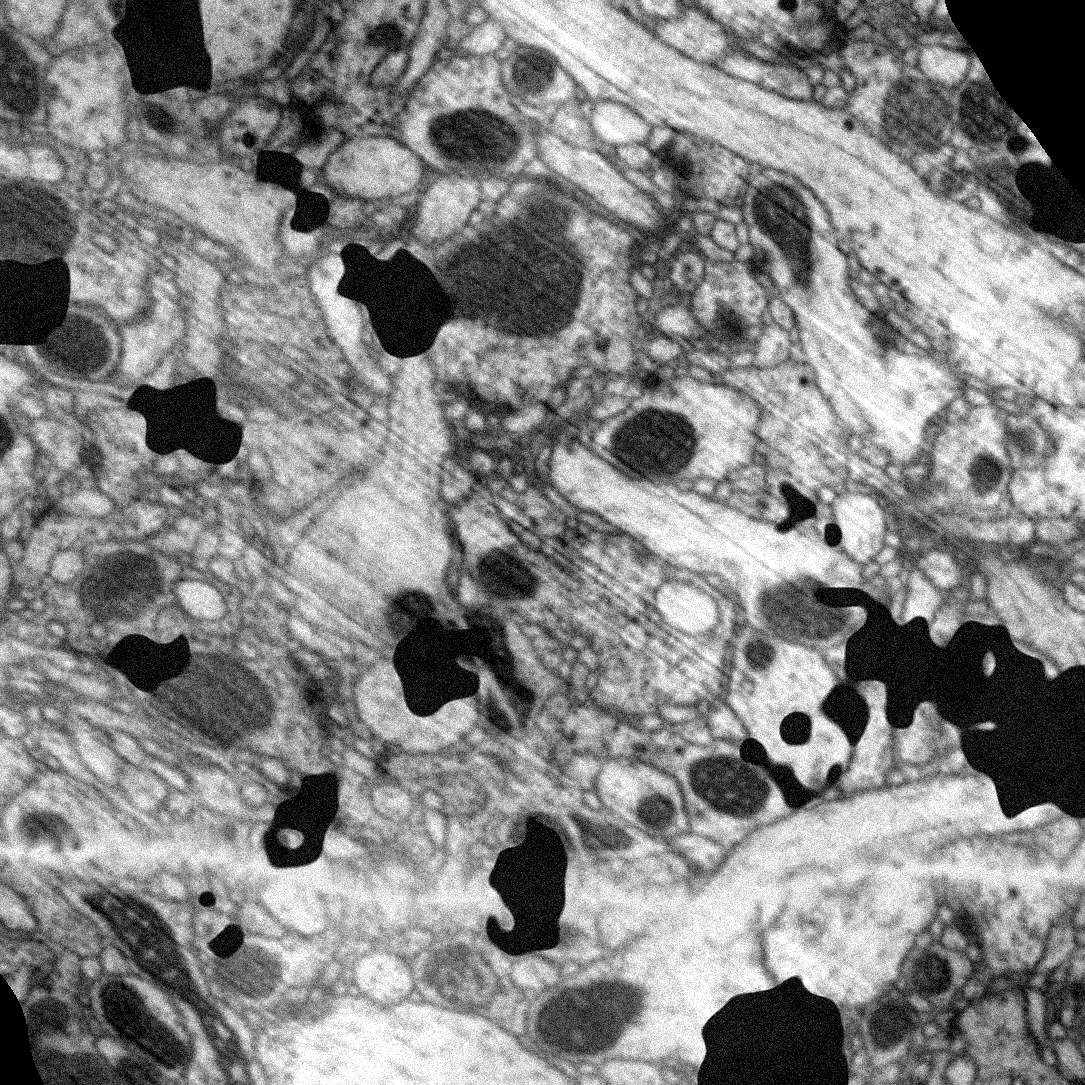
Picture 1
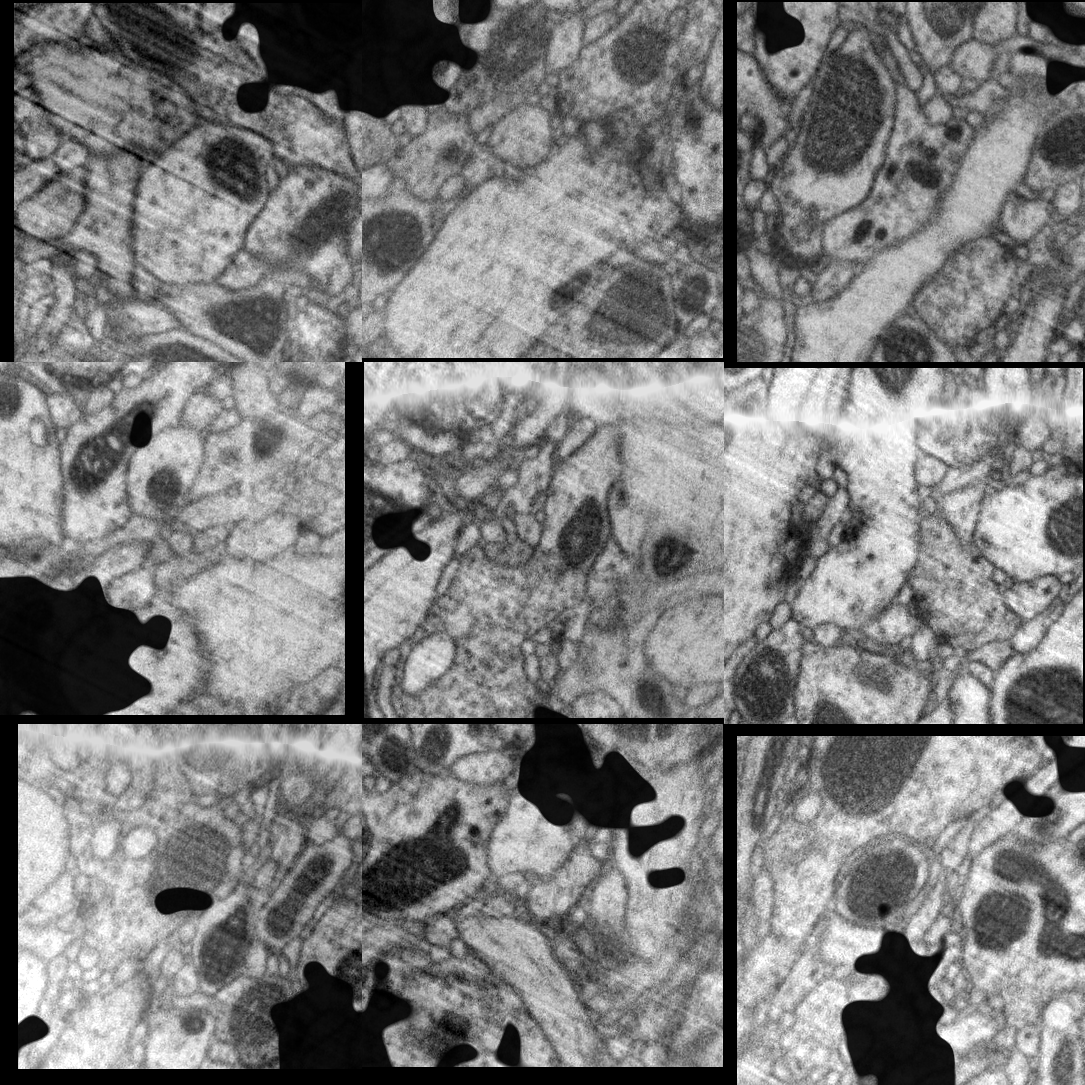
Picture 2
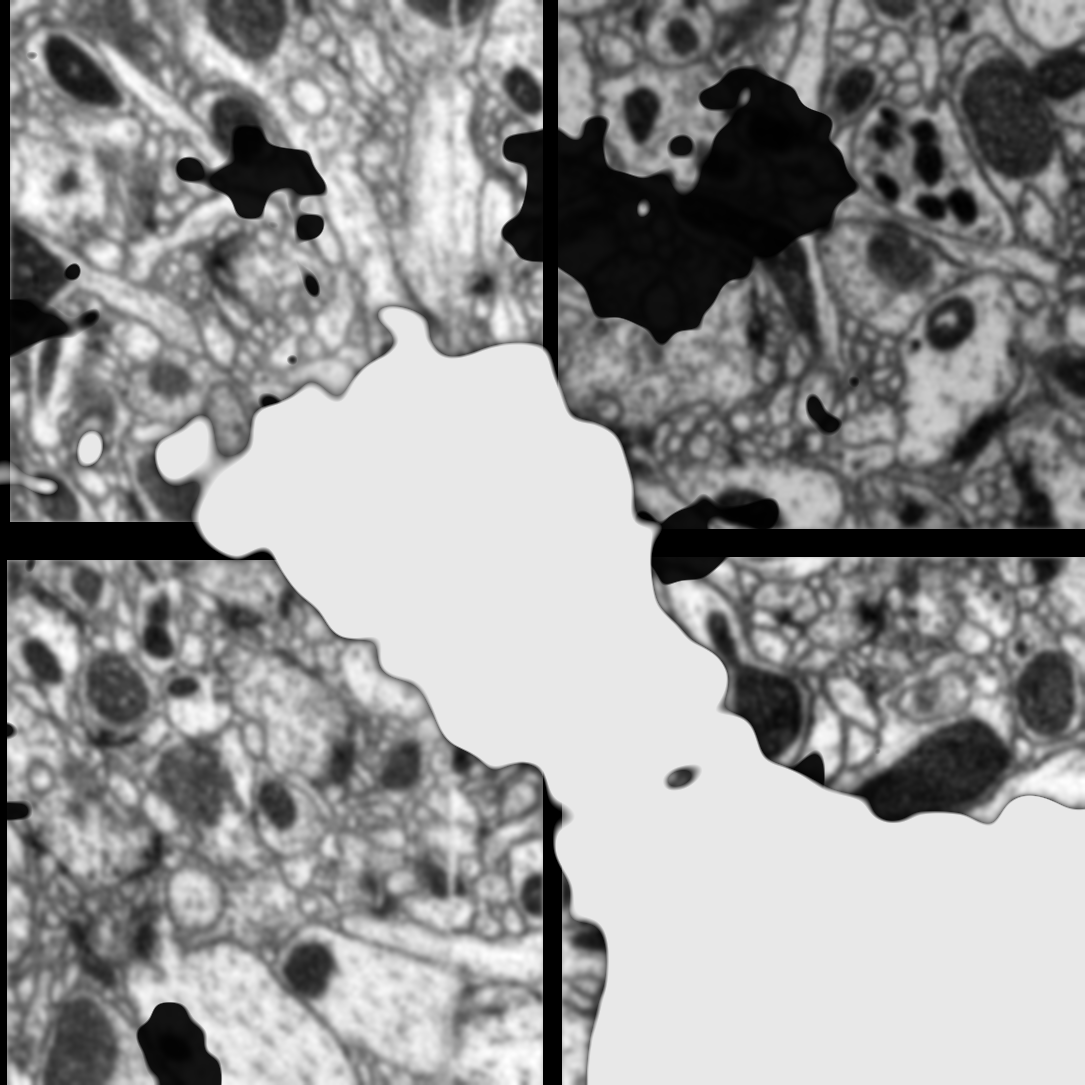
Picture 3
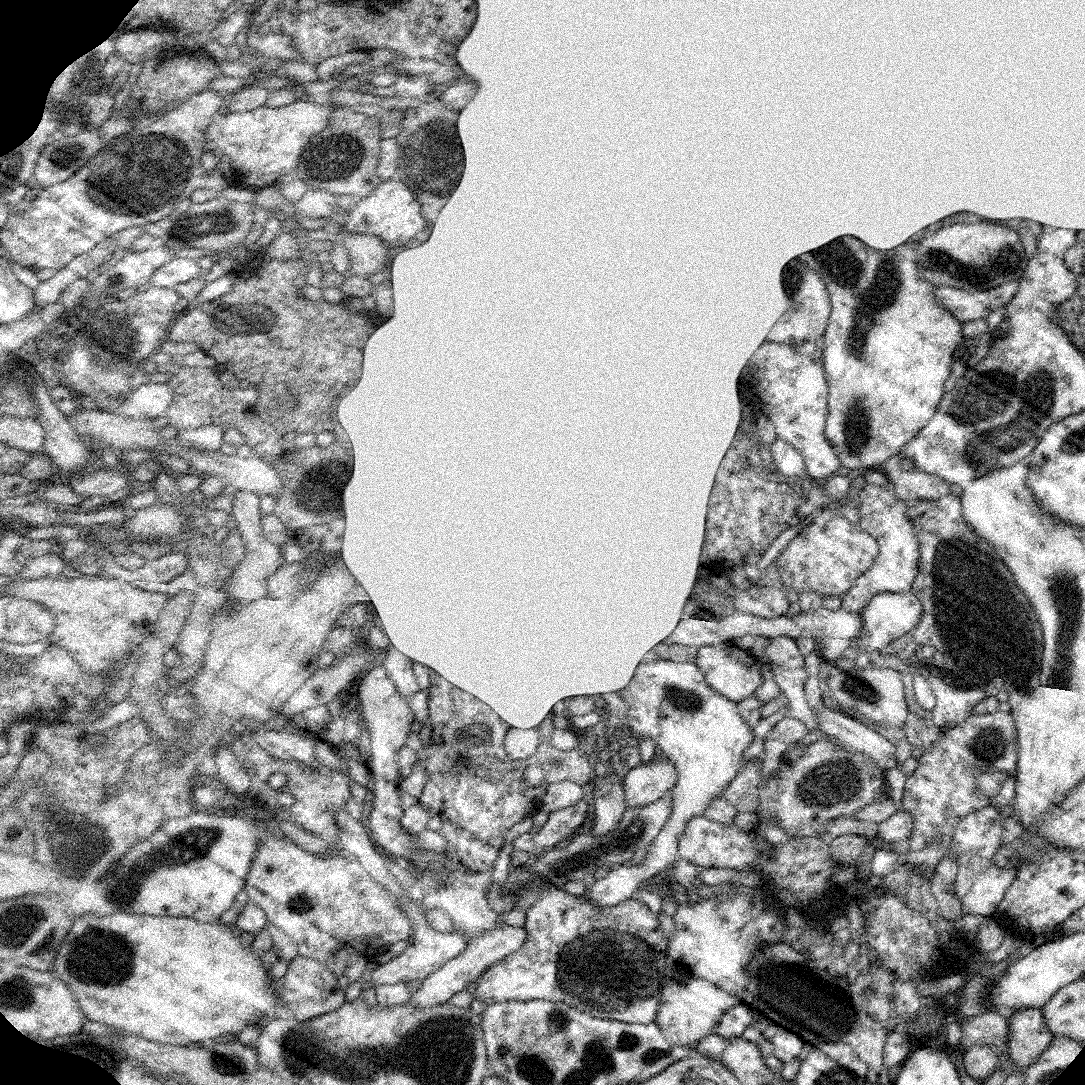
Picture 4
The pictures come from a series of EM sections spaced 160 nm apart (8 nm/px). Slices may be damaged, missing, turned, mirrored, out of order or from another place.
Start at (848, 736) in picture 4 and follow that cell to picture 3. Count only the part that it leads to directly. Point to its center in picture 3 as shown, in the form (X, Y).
(975, 640)

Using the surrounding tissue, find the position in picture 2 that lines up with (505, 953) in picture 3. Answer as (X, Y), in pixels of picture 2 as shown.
(195, 565)

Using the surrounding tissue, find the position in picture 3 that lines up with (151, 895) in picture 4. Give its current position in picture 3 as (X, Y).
(511, 9)

